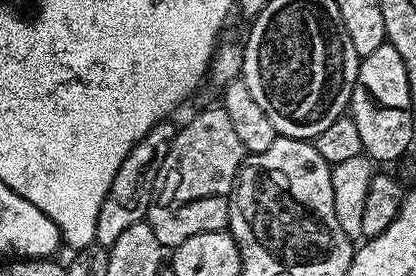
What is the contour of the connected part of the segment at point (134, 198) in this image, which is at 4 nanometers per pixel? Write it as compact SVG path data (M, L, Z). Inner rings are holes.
M165 120L152 127L152 130L138 144L132 146L132 151L122 160L122 168L118 168L118 176L114 176L114 184L110 184L110 192L106 192L106 200L102 200L102 208L98 212L98 228L96 242L107 248L130 228L130 224L145 221L148 216L148 207L152 205L156 178L162 168L162 160L166 160L166 152L174 140L177 132L175 125Z

